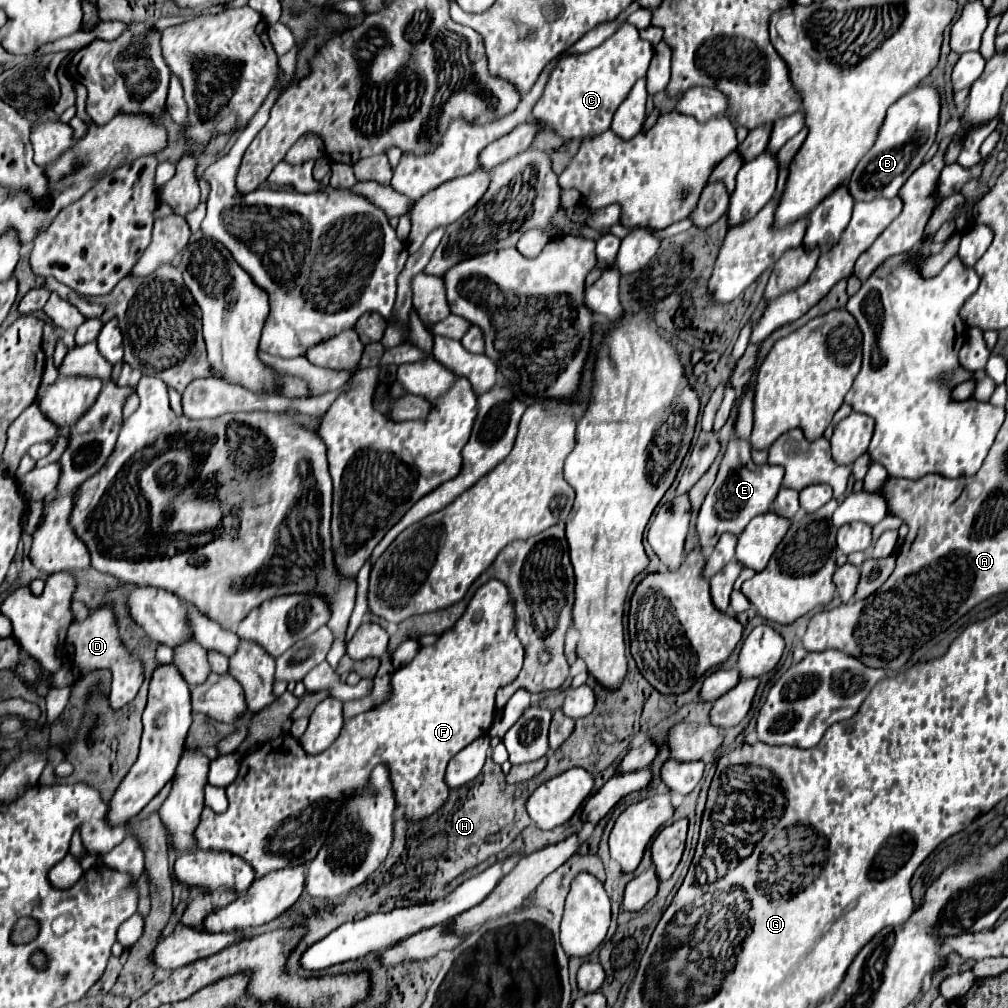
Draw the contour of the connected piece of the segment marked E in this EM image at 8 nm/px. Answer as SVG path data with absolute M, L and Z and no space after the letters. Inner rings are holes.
M732 437L720 463L716 481L698 511L696 529L700 533L700 545L704 549L712 549L718 543L720 535L726 531L732 535L740 535L758 513L764 513L772 507L782 487L782 475L784 469L780 465L756 465L750 457L748 441L736 441L736 437Z

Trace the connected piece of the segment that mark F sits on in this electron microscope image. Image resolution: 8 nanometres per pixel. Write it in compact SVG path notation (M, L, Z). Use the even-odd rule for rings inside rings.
M490 579L488 583L484 583L484 585L474 593L474 597L472 597L472 601L468 603L464 615L458 619L458 623L456 623L452 629L448 629L446 633L442 633L440 639L438 639L434 645L430 645L430 647L420 647L418 655L416 655L408 665L402 665L400 669L394 671L392 681L390 681L390 687L392 687L390 699L384 701L384 703L380 703L380 705L376 705L376 707L372 707L370 711L364 711L364 713L360 713L360 715L356 715L356 717L352 717L352 719L346 719L344 725L342 725L340 735L336 737L336 741L334 741L326 751L322 751L322 753L318 753L318 755L308 755L308 753L304 751L302 743L300 743L298 739L292 739L290 733L286 733L286 735L282 735L282 737L278 739L278 745L276 745L276 747L272 747L272 741L268 741L268 743L264 743L258 751L246 755L246 757L242 759L242 763L240 763L240 773L238 773L238 777L226 787L226 795L228 795L228 801L230 801L228 811L226 811L226 813L214 813L210 807L204 807L202 823L198 825L198 847L200 847L200 849L212 849L212 851L216 851L216 849L218 849L218 851L230 851L232 855L238 855L238 857L242 857L246 863L250 863L250 865L254 867L256 875L268 875L268 873L272 873L272 871L308 865L308 863L316 857L316 853L320 851L320 847L324 845L326 835L328 835L328 829L330 829L330 825L332 825L332 821L334 821L334 817L336 817L336 813L338 813L338 807L340 807L344 801L348 801L348 799L354 795L354 791L358 793L358 791L364 791L364 789L368 787L366 783L370 783L370 773L372 773L372 769L374 769L378 763L384 763L384 765L388 767L388 771L390 771L390 783L392 783L392 789L394 789L394 795L396 795L396 805L404 809L404 819L406 819L408 823L418 823L418 821L428 819L430 815L434 815L434 813L446 803L446 799L448 799L448 795L450 795L450 787L448 787L448 783L446 783L446 779L444 779L444 775L446 775L446 765L448 765L450 757L454 757L460 749L464 749L466 745L470 745L474 739L478 739L478 737L482 737L482 735L488 735L488 731L490 731L490 727L492 727L492 721L494 721L494 713L496 713L494 695L496 695L498 687L504 687L504 685L514 683L514 679L518 677L518 673L520 673L520 669L522 669L522 659L524 659L524 649L522 649L522 643L518 641L518 637L516 637L516 633L514 633L514 613L512 613L512 607L510 607L508 589L506 589L506 585L504 585L502 581Z

